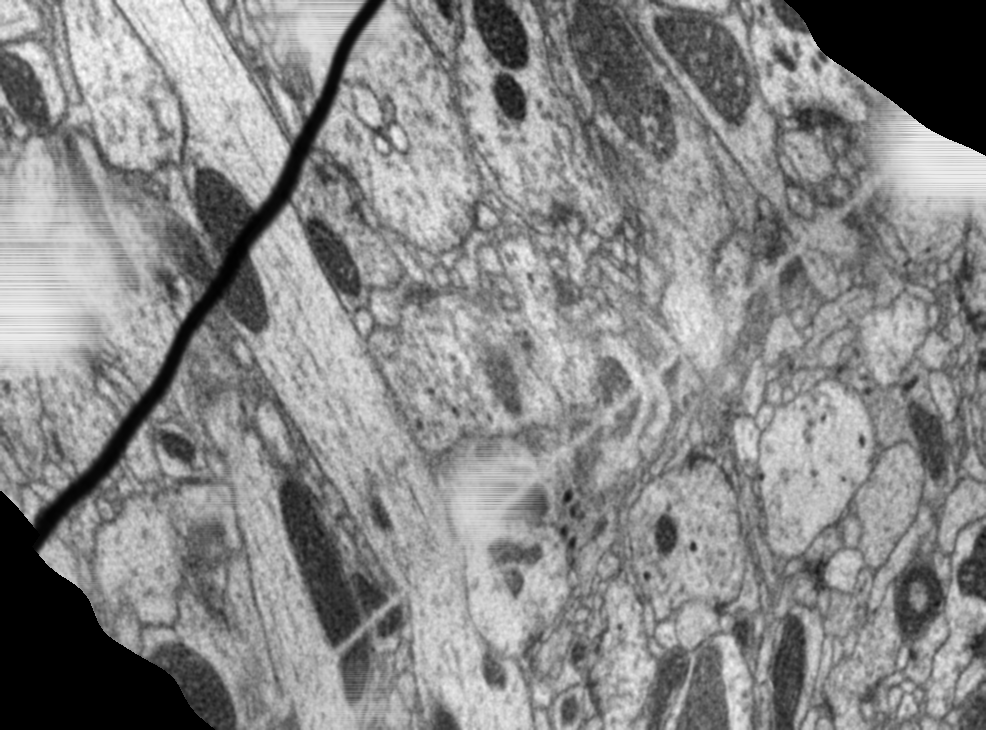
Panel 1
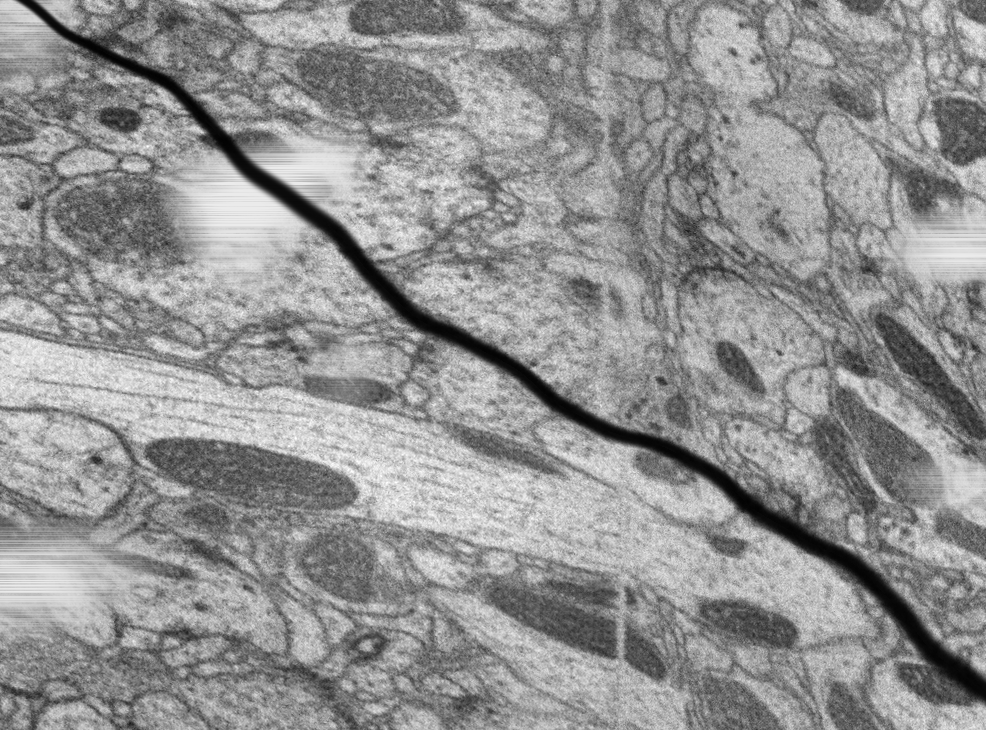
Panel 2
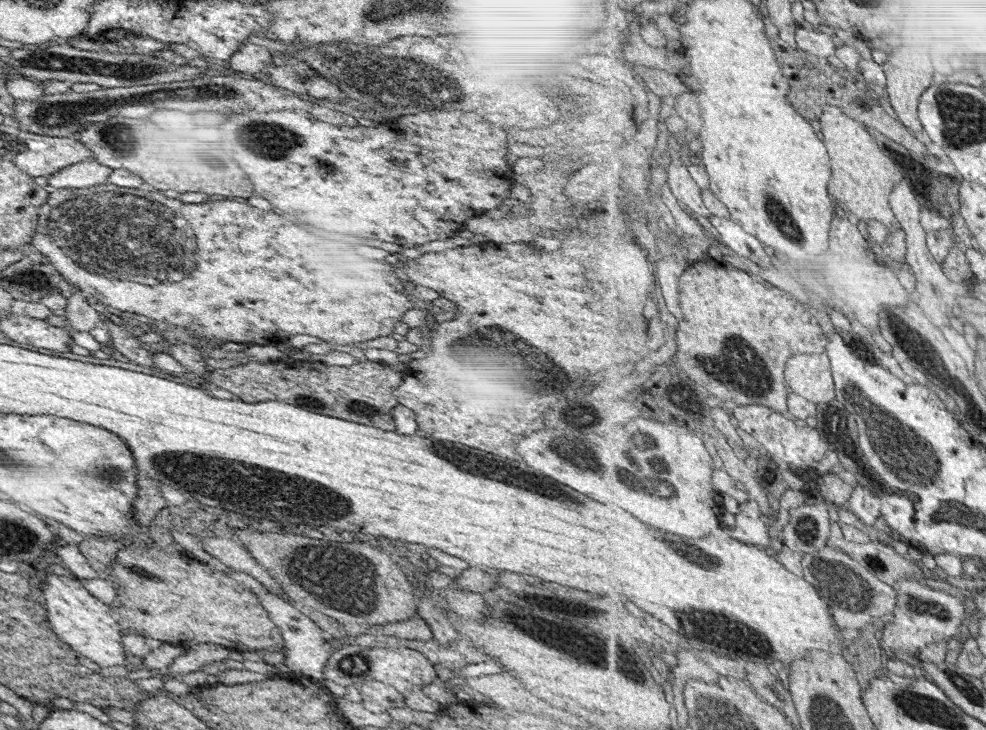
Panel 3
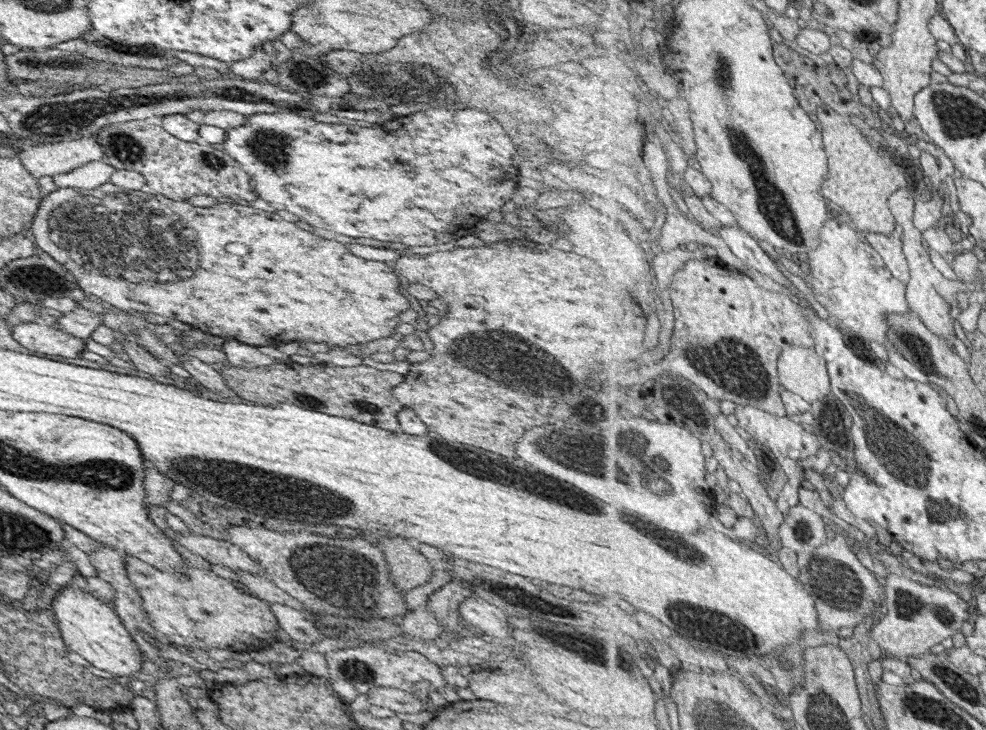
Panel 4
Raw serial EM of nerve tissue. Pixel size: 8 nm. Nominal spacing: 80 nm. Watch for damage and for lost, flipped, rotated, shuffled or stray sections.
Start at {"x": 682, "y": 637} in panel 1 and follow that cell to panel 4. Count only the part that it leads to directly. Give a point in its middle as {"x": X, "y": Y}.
{"x": 803, "y": 371}

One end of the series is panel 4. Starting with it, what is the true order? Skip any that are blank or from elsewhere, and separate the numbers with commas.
4, 3, 2, 1

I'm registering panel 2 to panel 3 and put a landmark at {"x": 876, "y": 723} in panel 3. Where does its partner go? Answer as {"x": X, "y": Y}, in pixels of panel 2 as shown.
{"x": 890, "y": 703}

